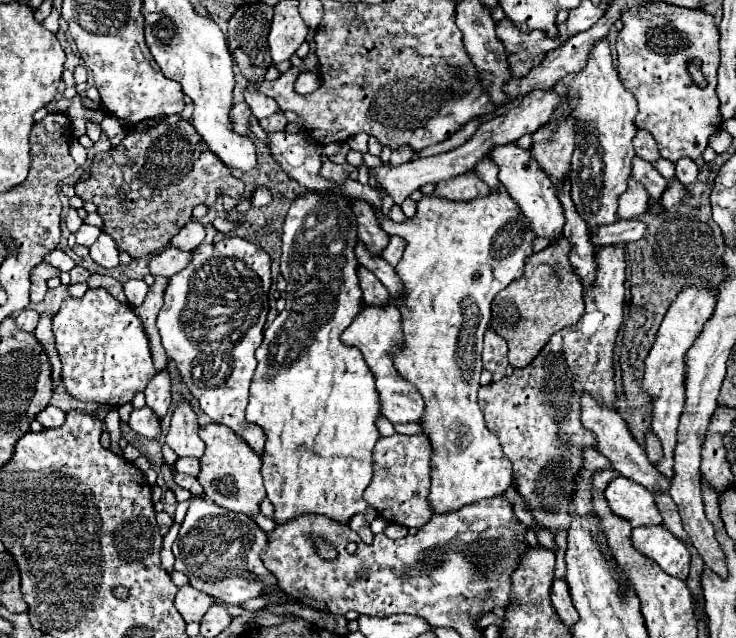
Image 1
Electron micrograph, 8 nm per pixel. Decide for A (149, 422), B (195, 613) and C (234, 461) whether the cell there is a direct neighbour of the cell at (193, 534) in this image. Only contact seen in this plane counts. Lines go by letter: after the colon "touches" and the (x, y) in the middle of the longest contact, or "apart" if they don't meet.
A: apart
B: touches (203, 592)
C: touches (227, 509)

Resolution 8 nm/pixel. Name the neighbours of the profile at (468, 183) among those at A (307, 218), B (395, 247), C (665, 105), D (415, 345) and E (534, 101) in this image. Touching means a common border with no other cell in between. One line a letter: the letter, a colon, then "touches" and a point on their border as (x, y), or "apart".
A: apart
B: apart
C: apart
D: touches (461, 201)
E: touches (454, 176)

